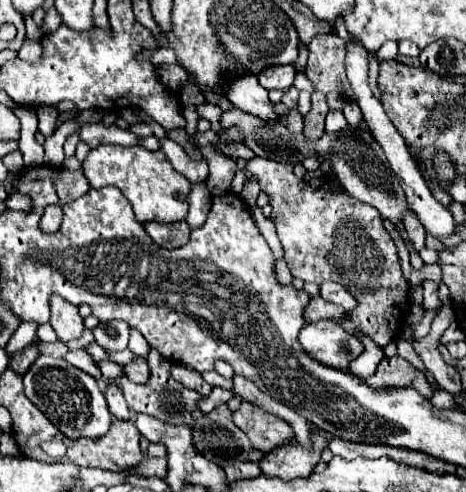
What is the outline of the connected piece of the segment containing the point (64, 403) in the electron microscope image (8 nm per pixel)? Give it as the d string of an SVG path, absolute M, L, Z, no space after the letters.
M39 355L37 361L29 367L29 371L23 375L25 383L25 395L31 399L31 403L69 439L99 439L103 437L111 427L111 413L107 409L105 395L99 387L99 383L83 373L81 369L75 369L63 359Z

